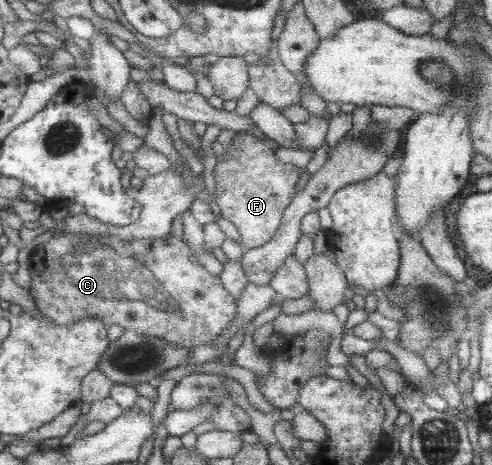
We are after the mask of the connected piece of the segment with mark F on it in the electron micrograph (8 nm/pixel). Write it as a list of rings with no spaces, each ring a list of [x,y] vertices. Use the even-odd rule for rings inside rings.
[[[236,132],[231,148],[215,169],[217,202],[223,217],[235,225],[244,249],[261,247],[280,229],[284,211],[292,202],[302,169],[279,162],[275,150],[247,132]]]

